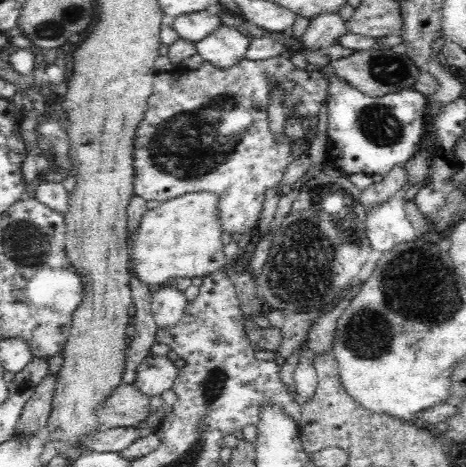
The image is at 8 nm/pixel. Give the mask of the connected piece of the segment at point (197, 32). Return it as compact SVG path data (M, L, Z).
M213 8L194 12L189 15L176 16L166 20L174 32L178 35L178 39L198 43L216 30L222 28L222 21L218 17L218 12L214 12Z

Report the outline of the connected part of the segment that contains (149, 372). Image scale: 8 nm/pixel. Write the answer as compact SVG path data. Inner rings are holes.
M148 350L148 356L138 366L133 385L146 396L158 396L172 388L179 368L166 356L156 356Z

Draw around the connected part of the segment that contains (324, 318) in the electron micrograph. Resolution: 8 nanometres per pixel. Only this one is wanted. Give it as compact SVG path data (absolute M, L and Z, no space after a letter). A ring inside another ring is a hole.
M336 304L316 318L316 322L313 323L312 328L309 330L308 345L317 354L326 354L330 348L333 348L337 320L344 312L344 309L344 306Z

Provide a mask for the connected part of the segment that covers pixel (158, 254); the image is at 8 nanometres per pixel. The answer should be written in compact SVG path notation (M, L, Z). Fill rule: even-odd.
M192 192L147 209L141 216L134 236L127 239L133 270L148 286L160 286L172 278L203 278L211 272L229 267L220 241L223 230L217 218L218 195L213 192Z

